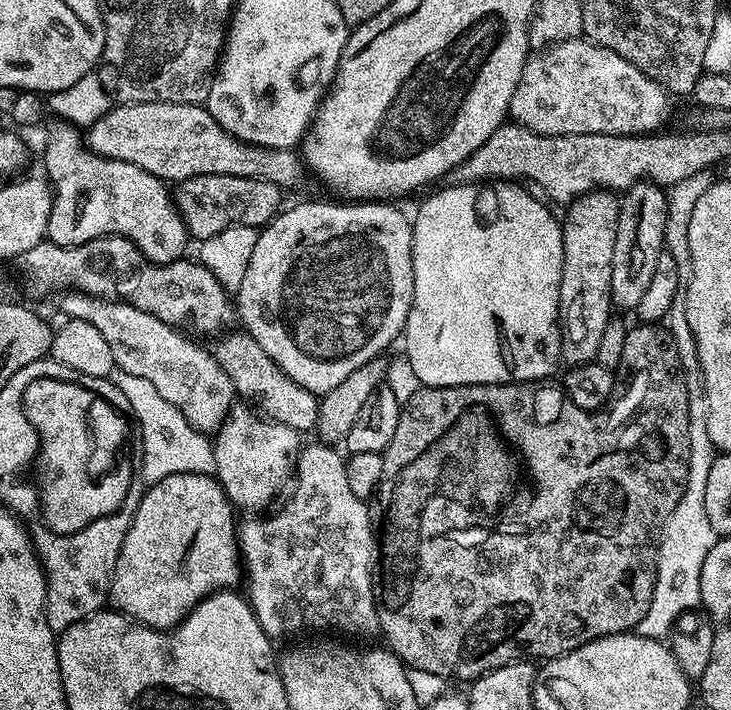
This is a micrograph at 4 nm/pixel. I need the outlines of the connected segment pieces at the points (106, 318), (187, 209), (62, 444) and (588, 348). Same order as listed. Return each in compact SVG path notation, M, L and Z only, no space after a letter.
M71 290L61 296L64 297L60 300L60 308L65 317L90 322L90 326L95 326L105 336L114 353L116 368L154 382L158 394L162 394L170 406L182 410L198 431L212 434L224 423L228 409L234 403L234 389L226 370L222 370L209 349L207 352L199 348L194 341L183 336L183 331L162 323L154 314L146 314L146 310L123 304L121 300L100 300L96 296L87 296L85 292Z
M206 174L179 181L174 188L176 209L188 228L189 237L199 242L230 230L230 226L250 226L261 229L281 211L282 189L272 180L260 180L256 176L227 176Z
M36 379L24 391L24 412L38 434L38 482L41 517L52 532L68 536L84 529L100 517L110 516L123 507L133 483L134 474L115 469L107 478L92 479L88 473L90 432L87 412L92 402L91 389L75 381Z
M597 190L579 196L567 205L568 217L563 217L564 229L564 269L560 279L560 358L568 368L577 368L580 364L593 363L598 354L598 345L602 343L602 334L608 321L613 319L614 309L610 294L610 274L614 258L614 238L618 230L620 200L611 190Z

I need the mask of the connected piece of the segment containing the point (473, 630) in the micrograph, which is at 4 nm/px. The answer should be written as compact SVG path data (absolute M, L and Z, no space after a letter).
M637 323L628 328L626 334L626 350L622 350L622 362L620 368L629 376L628 385L619 389L618 395L611 401L607 410L587 412L574 402L570 402L568 393L563 387L552 385L552 382L542 380L529 380L527 384L463 384L462 386L442 386L441 388L429 388L421 386L409 401L402 404L400 417L398 418L398 430L394 430L394 438L385 446L382 453L382 478L380 487L376 489L374 508L377 513L384 512L384 529L379 529L378 539L374 544L374 567L372 570L372 589L376 599L376 613L380 623L380 632L385 636L387 647L400 657L408 668L424 670L429 674L444 677L448 682L453 680L465 680L471 682L487 672L498 670L507 664L516 664L520 660L531 661L532 656L537 656L540 662L550 660L554 656L561 656L578 646L582 646L591 640L597 640L603 636L616 636L619 632L631 632L639 629L642 618L646 618L646 610L650 610L650 602L656 585L656 553L658 540L652 531L663 529L664 524L674 514L674 506L678 506L678 498L682 498L682 490L686 490L686 478L690 466L690 398L686 390L686 368L678 354L676 340L670 335L667 327L659 323Z

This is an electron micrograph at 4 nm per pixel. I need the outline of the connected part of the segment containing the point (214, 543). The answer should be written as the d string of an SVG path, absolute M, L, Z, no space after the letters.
M172 474L162 482L147 485L139 506L132 514L126 542L122 542L116 568L112 571L110 600L115 611L147 628L171 630L213 592L235 589L236 583L242 580L242 557L238 520L232 517L232 512L232 501L212 474Z

